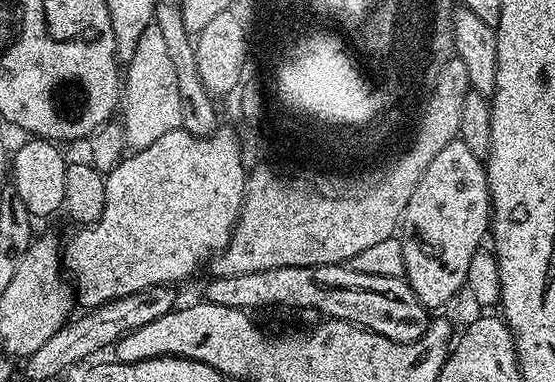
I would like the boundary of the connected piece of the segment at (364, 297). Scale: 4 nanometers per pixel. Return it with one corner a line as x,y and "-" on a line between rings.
341,263
284,265
280,269
240,273
240,277
211,278
209,282
204,299
212,305
228,305
241,311
264,306
319,311
319,316
343,319
397,343
418,342
432,318
405,278
372,277
372,273
356,273

